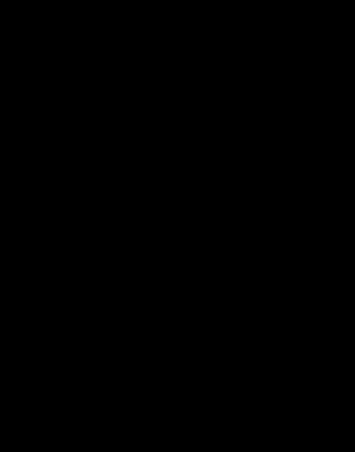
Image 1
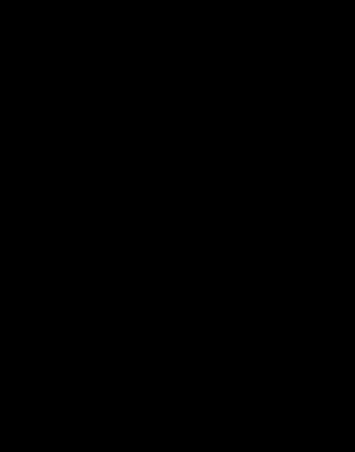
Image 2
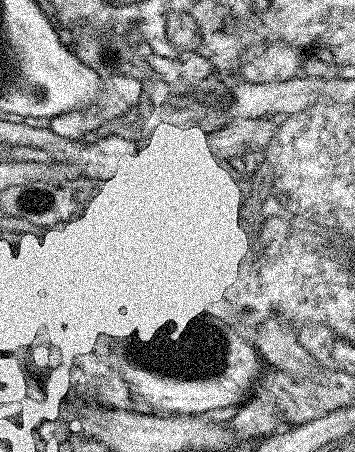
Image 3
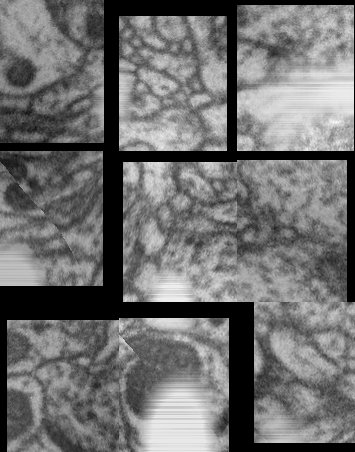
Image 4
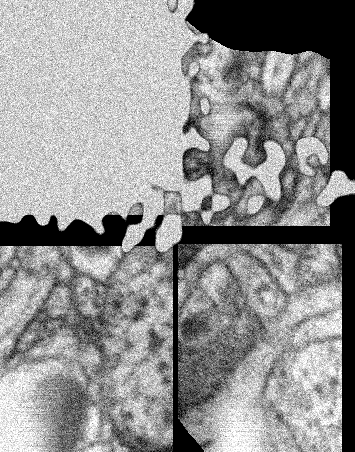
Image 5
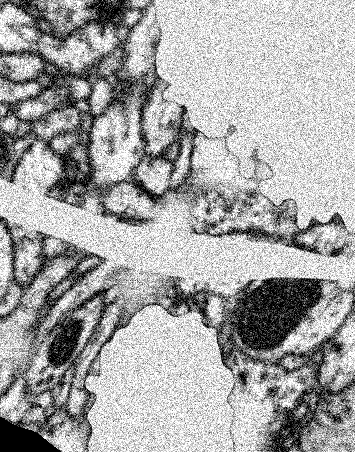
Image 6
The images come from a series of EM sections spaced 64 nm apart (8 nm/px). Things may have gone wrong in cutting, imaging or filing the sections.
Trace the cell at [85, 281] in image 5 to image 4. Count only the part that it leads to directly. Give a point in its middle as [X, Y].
[88, 411]

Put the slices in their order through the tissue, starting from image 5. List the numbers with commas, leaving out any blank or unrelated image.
5, 3, 4, 6

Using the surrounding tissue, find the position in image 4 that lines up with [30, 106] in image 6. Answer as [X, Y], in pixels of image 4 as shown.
[151, 53]

